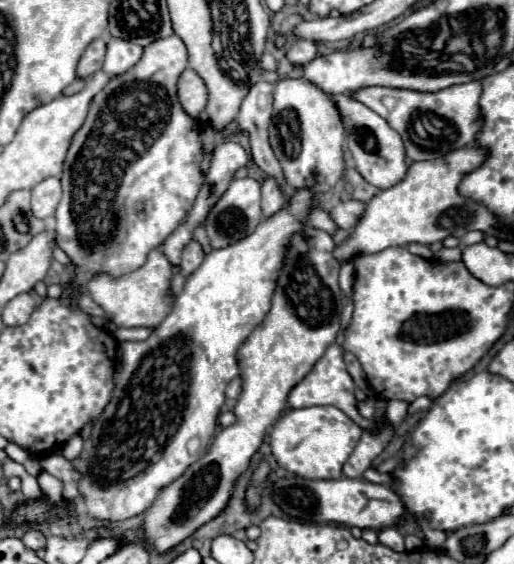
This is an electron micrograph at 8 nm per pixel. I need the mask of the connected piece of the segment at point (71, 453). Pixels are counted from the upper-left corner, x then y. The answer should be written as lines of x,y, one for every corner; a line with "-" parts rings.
74,434
64,443
62,453
68,460
77,458
82,452
83,444
84,440
82,436
80,434

